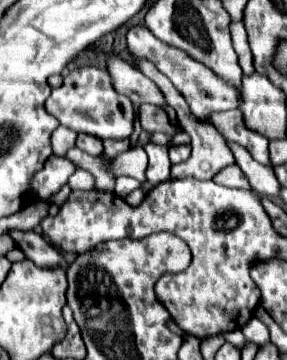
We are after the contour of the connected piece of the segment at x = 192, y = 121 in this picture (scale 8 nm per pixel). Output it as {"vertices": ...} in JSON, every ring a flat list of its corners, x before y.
{"vertices":[[134,56,134,60,136,60,136,68,138,68,140,72,144,72,144,74,160,88,160,92,162,92,164,98,166,98,166,102,172,106,167,106,165,110,172,124,174,124,174,126,182,126,184,132,192,138,192,156,190,156,186,162,180,162,180,164,172,166,172,180,176,180,176,178,188,178,188,176,198,178,198,180,212,180,216,172,220,172,222,168,226,168,226,166,230,166,230,164,234,162,234,156,232,156,230,148,226,146,222,134,216,132,216,128,214,128,210,122,202,122,202,120,198,120,198,118,192,116,192,112,190,112,190,108,188,108,184,96,172,86,172,82,170,82,162,72,158,72,158,68,156,68,152,62,148,62,148,60,144,60,144,58,140,60,138,56]]}

